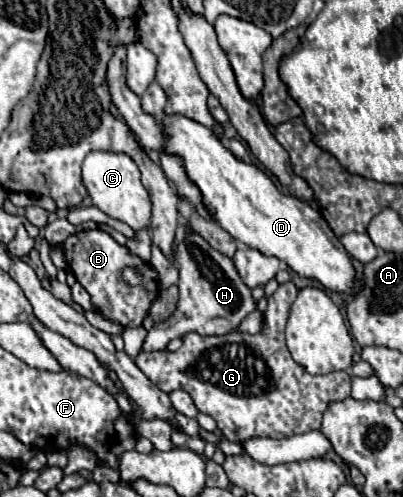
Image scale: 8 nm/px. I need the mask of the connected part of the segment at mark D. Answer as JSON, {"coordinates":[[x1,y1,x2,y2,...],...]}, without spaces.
{"coordinates":[[181,115,163,117,167,151,185,161,189,179,201,189,205,205,213,211,213,219,237,241,287,263,297,275,319,281,333,293,349,293,355,285,355,267,337,239,325,225,321,213,309,203,283,195,275,183,255,165,235,159,211,129]]}

